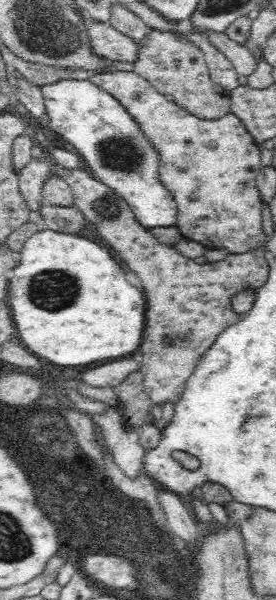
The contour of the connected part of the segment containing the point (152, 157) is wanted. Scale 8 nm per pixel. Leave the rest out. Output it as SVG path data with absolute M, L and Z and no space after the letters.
M60 79L40 86L39 90L46 124L76 149L83 169L119 195L144 227L174 226L176 202L160 182L158 150L115 96L86 79Z

